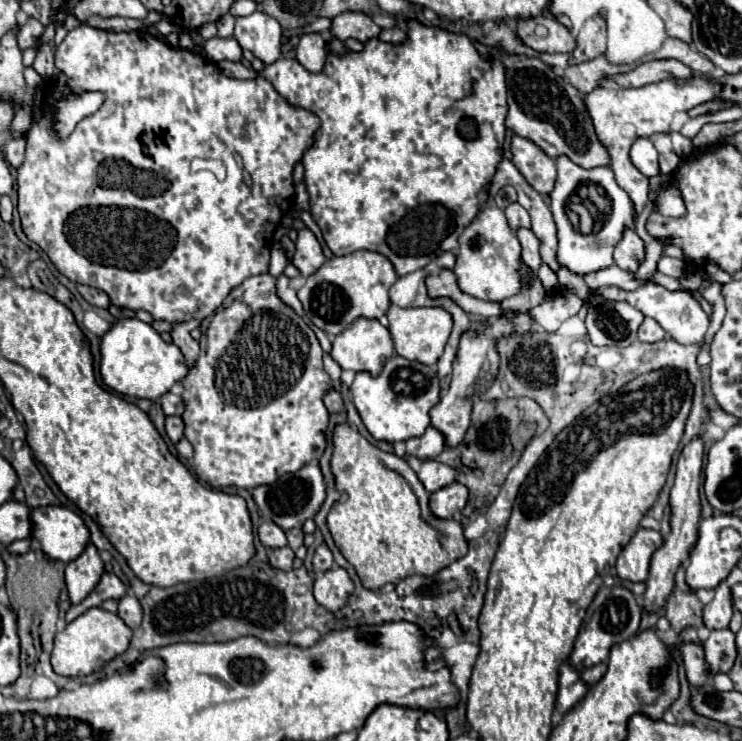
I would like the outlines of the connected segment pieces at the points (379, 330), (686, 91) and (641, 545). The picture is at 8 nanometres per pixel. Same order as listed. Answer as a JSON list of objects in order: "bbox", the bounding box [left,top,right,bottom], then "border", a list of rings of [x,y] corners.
[{"bbox":[332,318,394,376],"border":[[[358,318],[354,320],[344,332],[340,332],[332,342],[332,358],[342,366],[342,370],[368,370],[376,376],[380,368],[384,366],[384,360],[388,360],[394,354],[394,342],[386,326],[382,326],[378,320]]]},{"bbox":[584,76,722,214],"border":[[[692,76],[688,80],[668,78],[668,80],[654,82],[654,84],[646,84],[642,88],[622,88],[612,80],[604,79],[598,88],[594,88],[590,94],[584,96],[584,104],[592,118],[596,136],[610,154],[610,168],[616,176],[616,182],[630,196],[638,214],[644,210],[644,206],[648,202],[650,180],[638,172],[638,168],[632,164],[632,160],[628,156],[632,142],[640,136],[652,136],[656,132],[670,132],[672,118],[678,112],[688,112],[688,110],[696,108],[698,104],[718,100],[720,92],[722,92],[722,84],[718,80]]]},{"bbox":[616,528,662,582],"border":[[[638,528],[628,546],[620,552],[616,560],[616,572],[620,578],[630,582],[644,582],[650,568],[652,554],[660,548],[662,536],[656,530]]]}]

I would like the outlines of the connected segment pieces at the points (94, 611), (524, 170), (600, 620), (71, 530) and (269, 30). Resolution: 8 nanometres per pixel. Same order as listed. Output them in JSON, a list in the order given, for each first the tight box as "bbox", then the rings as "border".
[{"bbox":[52,608,132,676],"border":[[[90,608],[72,622],[68,622],[54,638],[52,668],[60,676],[86,676],[98,672],[108,660],[120,656],[132,638],[132,630],[112,612],[104,608]]]},{"bbox":[512,134,556,196],"border":[[[514,134],[512,136],[512,162],[520,170],[520,174],[532,184],[532,188],[544,196],[552,192],[552,184],[556,180],[556,166],[550,156],[546,156],[534,142]]]},{"bbox":[570,586,642,670],"border":[[[622,586],[600,588],[600,592],[596,594],[594,602],[588,608],[588,616],[584,618],[584,624],[576,638],[574,650],[570,654],[570,664],[576,666],[578,670],[584,670],[598,662],[608,660],[608,652],[614,644],[628,640],[638,632],[640,618],[642,618],[642,606],[636,602],[634,594],[628,588],[622,588]]]},{"bbox":[30,506,90,562],"border":[[[38,506],[30,512],[32,538],[50,560],[70,562],[90,542],[90,532],[82,518],[64,506]]]},{"bbox":[234,10,280,64],"border":[[[256,10],[250,16],[236,18],[234,38],[242,48],[248,48],[264,64],[274,64],[280,58],[280,24],[264,12]]]}]

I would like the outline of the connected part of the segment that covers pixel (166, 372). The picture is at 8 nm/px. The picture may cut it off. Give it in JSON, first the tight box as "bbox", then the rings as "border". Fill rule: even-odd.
{"bbox":[100,318,188,400],"border":[[[120,318],[100,338],[100,376],[118,394],[132,398],[158,400],[188,372],[180,348],[166,342],[150,324],[138,318]]]}

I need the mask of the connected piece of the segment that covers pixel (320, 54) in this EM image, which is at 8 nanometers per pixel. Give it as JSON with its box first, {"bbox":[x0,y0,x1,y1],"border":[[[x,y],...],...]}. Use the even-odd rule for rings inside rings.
{"bbox":[296,34,326,72],"border":[[[304,34],[296,46],[296,58],[304,68],[310,72],[320,72],[324,66],[324,56],[326,56],[326,40],[318,34]]]}

